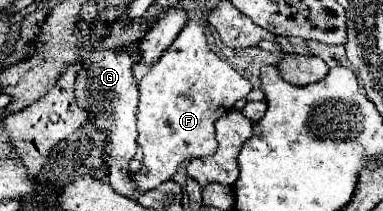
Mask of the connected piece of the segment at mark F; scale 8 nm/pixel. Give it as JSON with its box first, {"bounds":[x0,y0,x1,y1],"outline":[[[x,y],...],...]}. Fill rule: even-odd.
{"bounds":[132,17,252,195],"outline":[[[198,17],[190,21],[182,33],[176,37],[176,41],[162,53],[162,57],[148,69],[148,73],[138,83],[140,89],[140,103],[138,103],[138,145],[144,153],[142,157],[142,169],[138,173],[132,173],[132,181],[136,185],[136,195],[146,193],[154,187],[158,187],[164,181],[170,181],[176,173],[176,167],[184,159],[192,157],[206,157],[214,155],[218,143],[214,139],[214,119],[222,115],[222,111],[228,111],[234,107],[236,101],[244,99],[252,91],[252,83],[244,79],[238,71],[234,71],[228,63],[218,59],[208,43],[204,33],[206,23],[202,23]]]}

